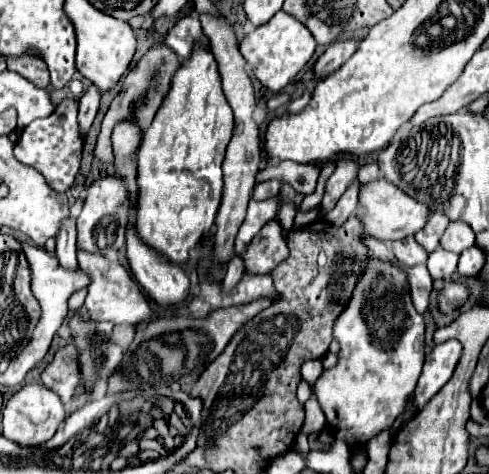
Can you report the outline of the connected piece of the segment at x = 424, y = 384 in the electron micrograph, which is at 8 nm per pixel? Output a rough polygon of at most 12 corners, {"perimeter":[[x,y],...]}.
{"perimeter":[[437,344],[425,356],[423,374],[405,420],[447,384],[461,344]]}

